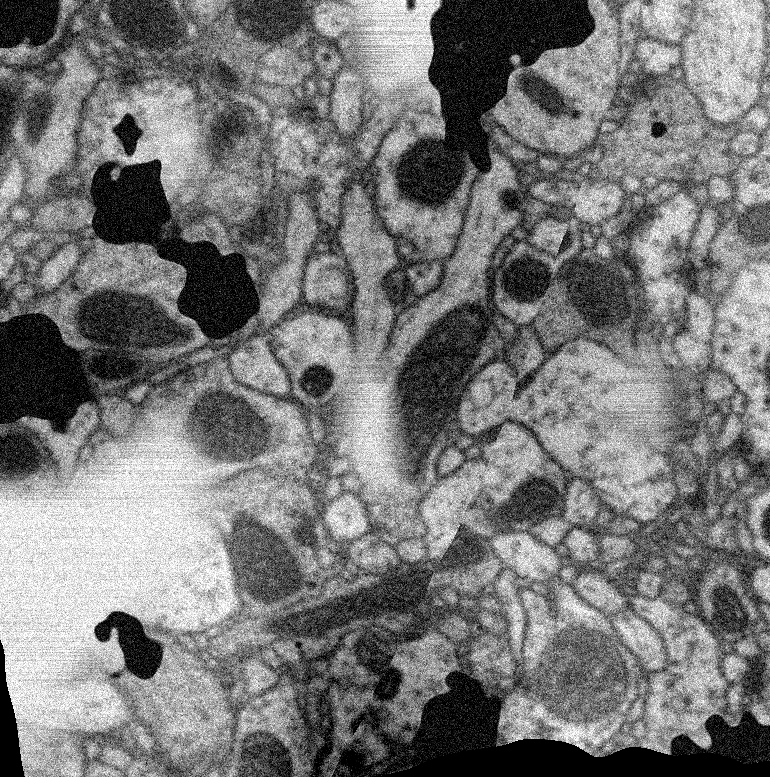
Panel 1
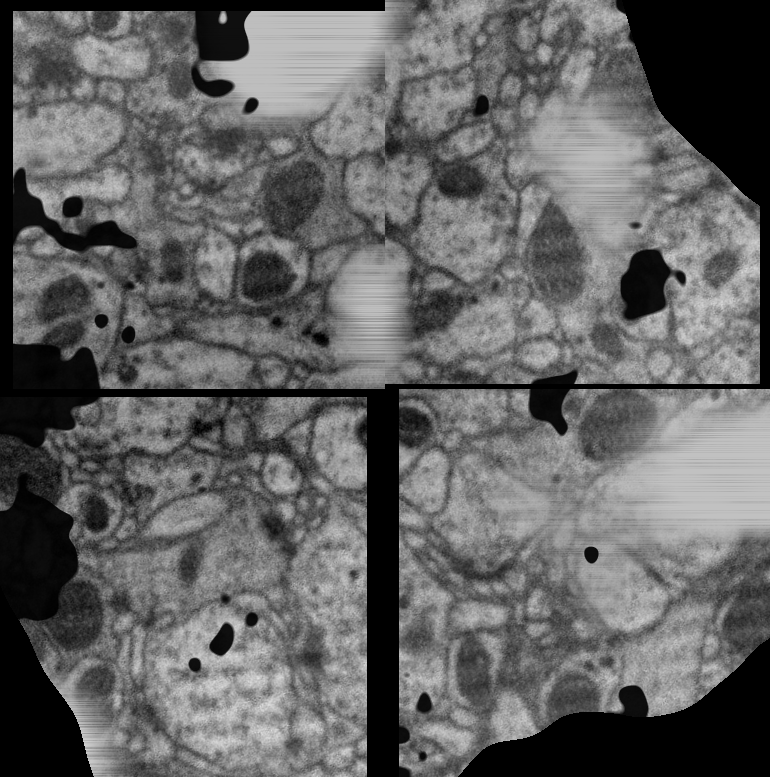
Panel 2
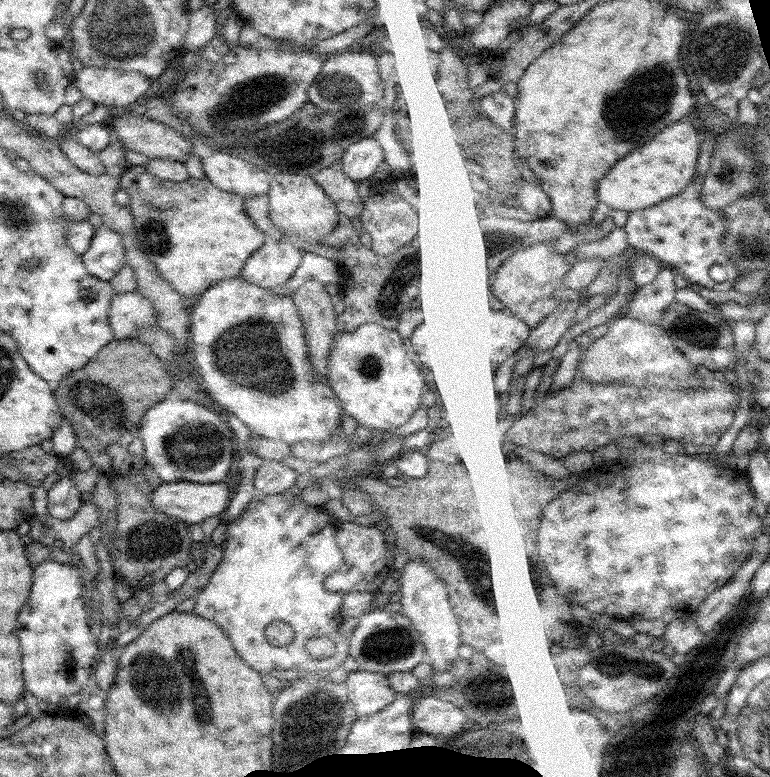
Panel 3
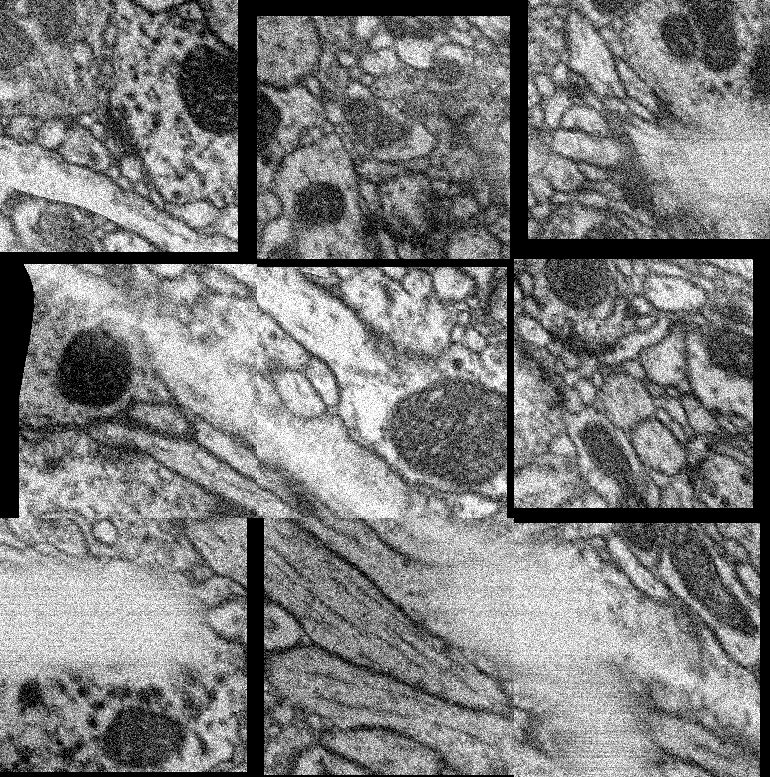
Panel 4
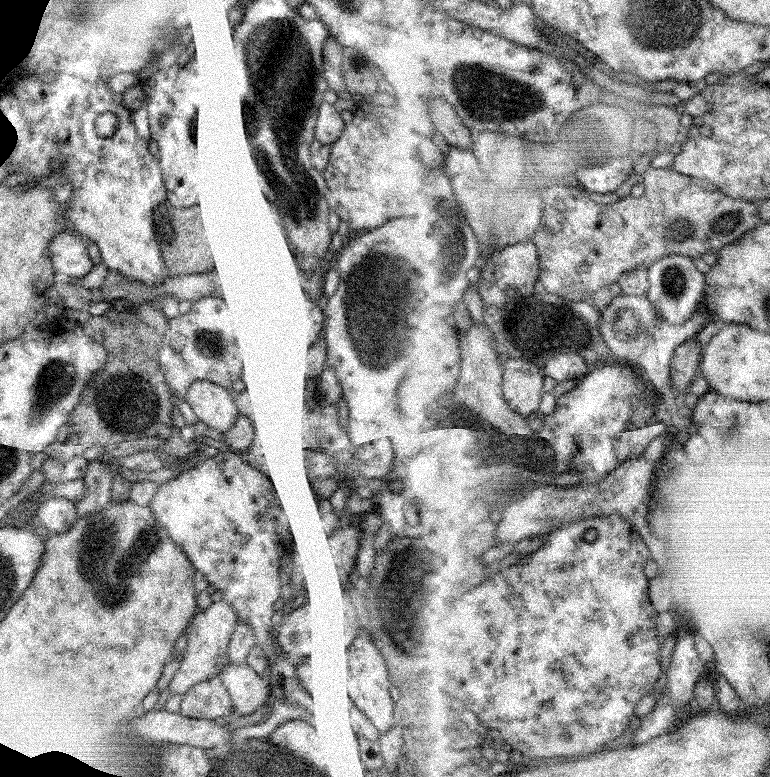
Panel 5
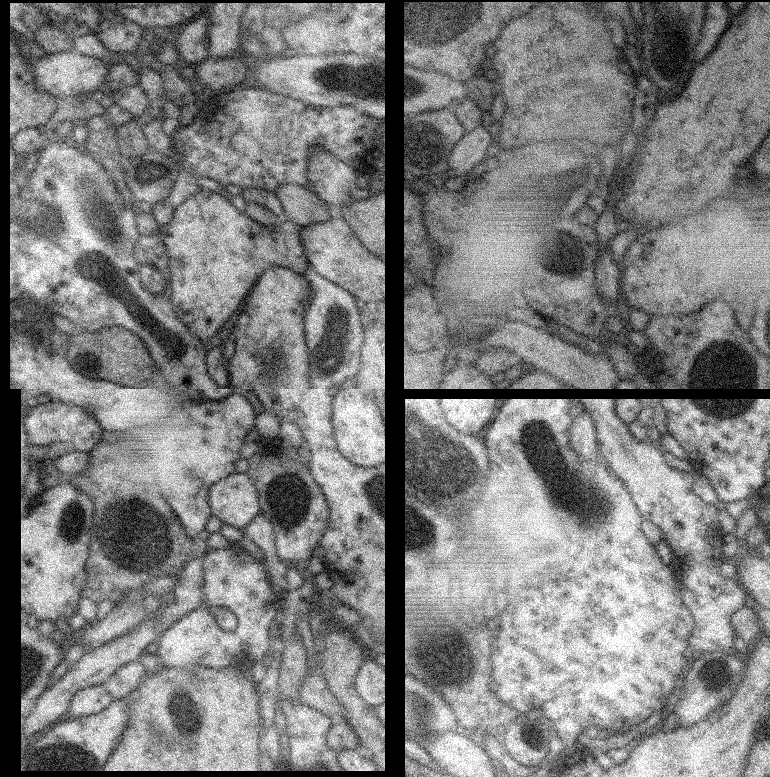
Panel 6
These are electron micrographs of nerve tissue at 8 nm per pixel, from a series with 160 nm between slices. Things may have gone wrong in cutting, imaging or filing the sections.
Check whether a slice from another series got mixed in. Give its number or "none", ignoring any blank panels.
4

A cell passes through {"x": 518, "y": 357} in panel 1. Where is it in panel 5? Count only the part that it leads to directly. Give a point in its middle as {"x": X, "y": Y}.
{"x": 188, "y": 241}

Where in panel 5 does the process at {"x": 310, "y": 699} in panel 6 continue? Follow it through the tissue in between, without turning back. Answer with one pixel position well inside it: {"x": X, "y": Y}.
{"x": 290, "y": 702}

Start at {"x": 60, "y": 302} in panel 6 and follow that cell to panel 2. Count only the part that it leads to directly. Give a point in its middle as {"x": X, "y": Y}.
{"x": 380, "y": 109}

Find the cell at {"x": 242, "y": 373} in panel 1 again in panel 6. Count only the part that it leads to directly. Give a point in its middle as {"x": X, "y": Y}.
{"x": 468, "y": 403}

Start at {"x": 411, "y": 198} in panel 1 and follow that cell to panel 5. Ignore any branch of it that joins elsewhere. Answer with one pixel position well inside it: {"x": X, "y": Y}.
{"x": 232, "y": 520}

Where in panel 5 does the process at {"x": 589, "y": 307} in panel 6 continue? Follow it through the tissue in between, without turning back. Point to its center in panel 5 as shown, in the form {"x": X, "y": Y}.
{"x": 676, "y": 289}

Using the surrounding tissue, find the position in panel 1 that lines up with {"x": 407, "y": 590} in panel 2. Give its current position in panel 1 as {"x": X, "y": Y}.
{"x": 172, "y": 325}

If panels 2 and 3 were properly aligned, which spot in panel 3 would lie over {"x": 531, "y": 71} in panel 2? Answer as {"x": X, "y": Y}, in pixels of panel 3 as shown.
{"x": 79, "y": 130}

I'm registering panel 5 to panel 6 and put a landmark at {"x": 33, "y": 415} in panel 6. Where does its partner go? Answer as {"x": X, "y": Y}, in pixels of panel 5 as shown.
{"x": 78, "y": 241}

